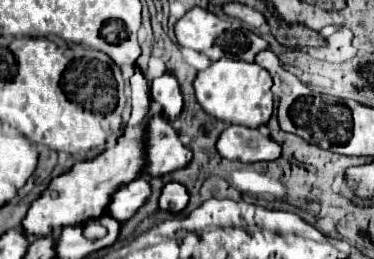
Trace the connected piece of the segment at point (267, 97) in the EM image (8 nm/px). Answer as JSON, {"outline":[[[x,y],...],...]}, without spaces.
{"outline":[[[230,58],[212,62],[206,70],[198,72],[194,80],[196,98],[210,116],[246,128],[260,128],[268,124],[274,108],[274,96],[270,88],[272,78],[264,68],[260,68],[258,64],[248,64],[244,60],[230,60]]]}

